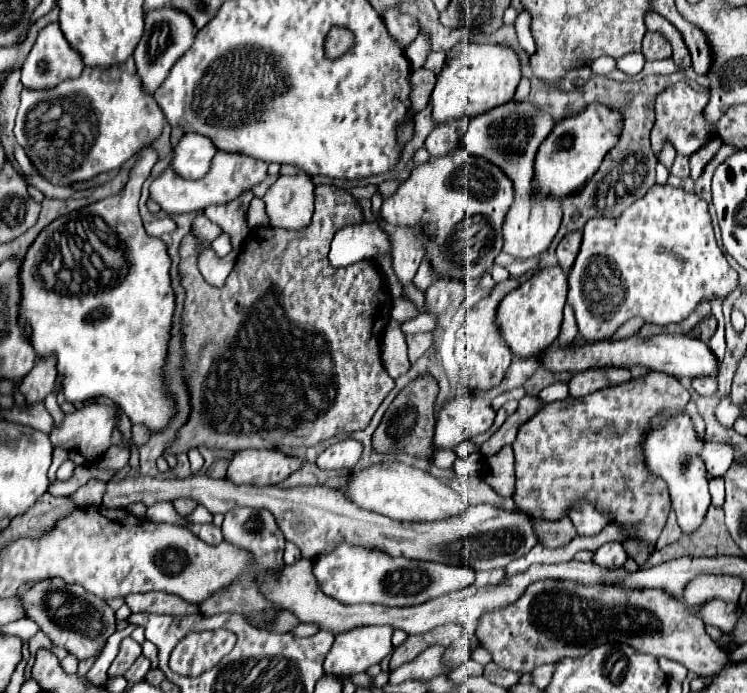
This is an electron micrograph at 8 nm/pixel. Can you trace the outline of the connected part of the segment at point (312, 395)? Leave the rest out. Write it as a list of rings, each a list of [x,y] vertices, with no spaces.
[[[319,185],[315,187],[315,213],[311,223],[299,231],[277,227],[253,229],[223,289],[207,285],[197,269],[199,249],[207,249],[209,245],[199,241],[193,231],[185,235],[179,271],[187,291],[183,349],[187,355],[185,373],[193,411],[177,443],[167,448],[163,457],[199,445],[233,453],[241,449],[311,447],[337,433],[353,433],[369,425],[381,401],[395,387],[395,381],[381,363],[379,349],[379,335],[383,335],[389,321],[391,295],[383,289],[383,277],[373,261],[365,259],[337,269],[327,259],[333,235],[345,225],[361,221],[361,209],[347,191]]]

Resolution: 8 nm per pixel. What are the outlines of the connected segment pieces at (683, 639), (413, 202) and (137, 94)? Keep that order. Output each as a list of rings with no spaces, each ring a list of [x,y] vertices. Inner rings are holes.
[[[561,579],[537,581],[507,609],[485,615],[477,637],[499,667],[523,673],[563,657],[581,657],[601,643],[625,643],[657,659],[667,657],[699,677],[715,677],[727,667],[729,657],[705,633],[703,619],[695,617],[679,599],[663,589],[583,585]]]
[[[459,147],[445,157],[435,157],[415,167],[411,177],[399,185],[397,193],[383,201],[381,217],[401,227],[427,225],[427,241],[423,247],[433,275],[455,281],[475,281],[493,267],[495,257],[501,253],[501,225],[511,203],[513,185],[505,173],[481,157],[471,157]],[[475,215],[481,215],[481,219],[473,219]]]
[[[129,57],[125,63],[113,65],[109,69],[85,67],[77,79],[63,81],[53,89],[23,89],[13,133],[15,141],[25,149],[27,157],[43,179],[47,179],[51,185],[73,185],[89,181],[99,173],[119,169],[137,151],[141,151],[145,145],[151,145],[161,135],[163,125],[165,115],[159,109],[157,101],[151,95],[143,93],[133,57]]]

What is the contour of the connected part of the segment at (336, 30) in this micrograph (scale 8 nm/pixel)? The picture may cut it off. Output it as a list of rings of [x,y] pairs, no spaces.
[[[333,27],[325,39],[327,57],[335,59],[351,48],[349,32],[343,27]]]

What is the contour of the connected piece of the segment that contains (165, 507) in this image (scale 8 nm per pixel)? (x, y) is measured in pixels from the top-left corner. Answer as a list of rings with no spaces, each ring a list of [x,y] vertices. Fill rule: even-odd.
[[[169,501],[163,503],[155,503],[151,505],[151,509],[147,509],[147,519],[149,521],[163,521],[163,523],[177,523],[177,525],[187,525],[185,519],[181,515],[175,513],[173,505]]]

